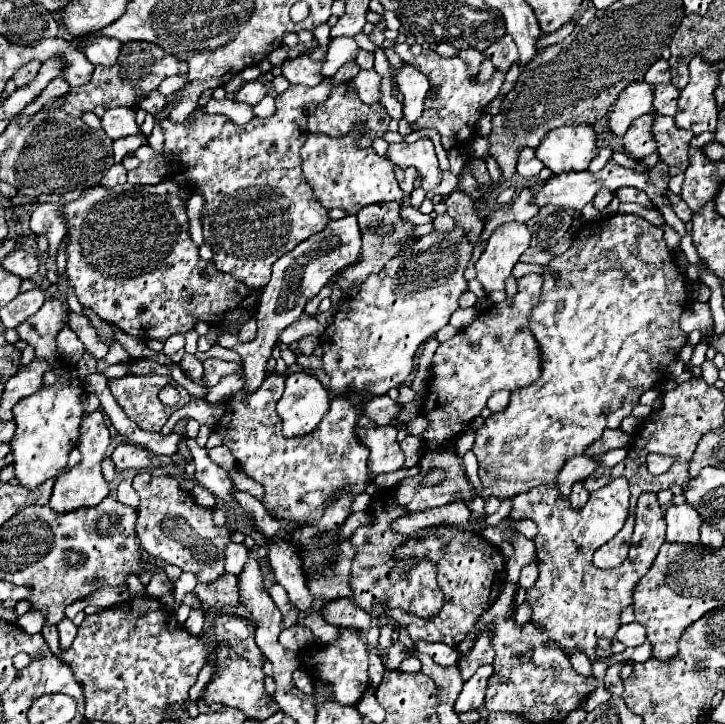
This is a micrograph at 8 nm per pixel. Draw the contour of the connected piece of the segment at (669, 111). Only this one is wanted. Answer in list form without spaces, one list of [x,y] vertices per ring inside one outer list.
[[[658,84],[654,86],[654,110],[666,116],[676,116],[676,102],[680,90],[672,84]]]

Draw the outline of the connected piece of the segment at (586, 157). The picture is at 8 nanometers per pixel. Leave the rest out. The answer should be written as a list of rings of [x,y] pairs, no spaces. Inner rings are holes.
[[[586,124],[556,128],[548,132],[536,148],[536,158],[554,174],[564,170],[588,170],[596,156],[596,132]]]

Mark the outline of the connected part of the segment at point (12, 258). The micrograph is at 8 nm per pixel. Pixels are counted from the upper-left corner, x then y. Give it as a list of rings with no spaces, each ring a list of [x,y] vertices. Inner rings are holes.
[[[14,250],[2,260],[2,268],[20,278],[34,278],[34,274],[38,272],[38,264],[38,256],[26,250]]]

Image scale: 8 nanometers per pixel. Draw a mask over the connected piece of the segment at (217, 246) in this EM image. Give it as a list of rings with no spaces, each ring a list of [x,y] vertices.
[[[332,76],[330,78],[324,78],[322,84],[314,86],[314,88],[308,88],[308,86],[290,86],[284,94],[278,94],[276,96],[276,114],[272,118],[252,118],[248,124],[244,126],[238,126],[234,124],[230,118],[226,116],[208,116],[202,112],[202,108],[196,108],[192,112],[192,120],[184,122],[184,124],[174,124],[170,122],[168,118],[162,120],[162,130],[164,130],[164,136],[166,136],[166,144],[164,144],[164,154],[168,156],[168,174],[166,178],[170,180],[176,180],[180,186],[188,186],[192,190],[198,190],[204,198],[206,198],[206,206],[204,206],[204,240],[212,244],[212,250],[214,250],[214,264],[218,270],[226,272],[226,274],[232,274],[236,278],[240,278],[244,284],[248,286],[266,286],[268,280],[270,280],[270,268],[272,264],[284,256],[286,252],[290,252],[296,244],[304,242],[306,238],[310,238],[312,234],[316,232],[322,232],[322,228],[326,228],[326,224],[330,222],[328,218],[328,210],[322,208],[322,204],[318,204],[318,198],[314,196],[314,190],[310,188],[310,184],[306,184],[304,176],[302,176],[302,166],[300,166],[300,148],[302,144],[306,142],[306,136],[308,132],[304,130],[306,128],[306,114],[304,114],[304,104],[308,104],[310,100],[328,100],[332,92]]]

